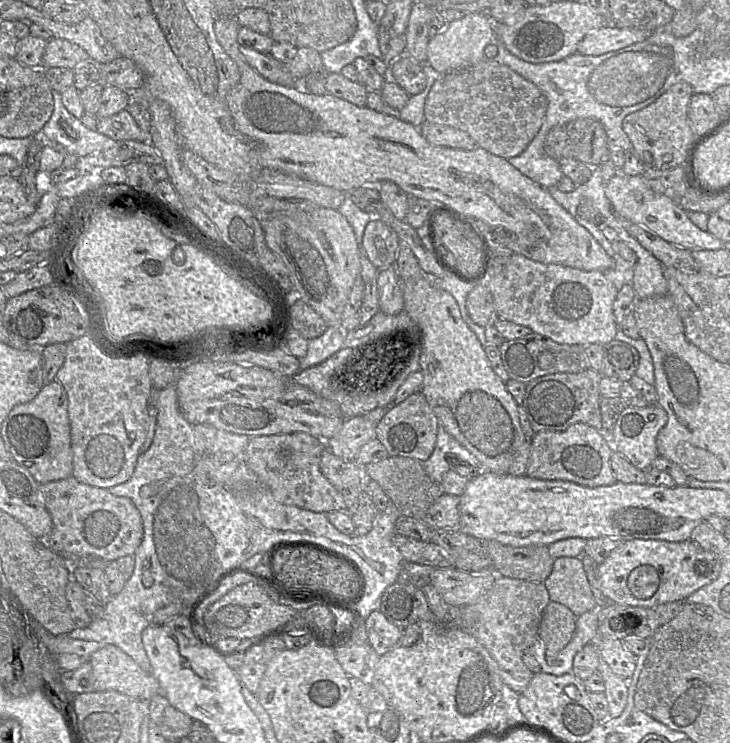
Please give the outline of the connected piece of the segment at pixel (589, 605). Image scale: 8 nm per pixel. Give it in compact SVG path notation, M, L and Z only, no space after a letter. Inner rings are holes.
M577 557L554 559L551 574L543 584L550 601L566 606L577 617L596 607L583 564Z

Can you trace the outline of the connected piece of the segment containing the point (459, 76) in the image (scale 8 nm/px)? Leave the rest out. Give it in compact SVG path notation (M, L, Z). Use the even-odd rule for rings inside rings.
M484 58L435 81L425 101L424 116L426 122L466 132L477 147L509 159L521 154L535 137L547 107L547 97L534 83L506 65Z

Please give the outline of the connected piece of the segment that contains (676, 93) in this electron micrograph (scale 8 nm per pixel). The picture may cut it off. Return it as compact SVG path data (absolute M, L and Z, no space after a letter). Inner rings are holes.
M676 83L648 106L627 115L622 122L634 153L646 168L669 170L683 165L695 135L688 120L691 85Z

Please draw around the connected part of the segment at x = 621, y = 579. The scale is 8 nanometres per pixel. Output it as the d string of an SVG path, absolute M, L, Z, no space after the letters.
M691 539L683 542L627 540L598 565L597 581L600 591L611 603L654 609L668 602L685 601L693 592L712 582L708 567L701 560L712 562L710 551Z

